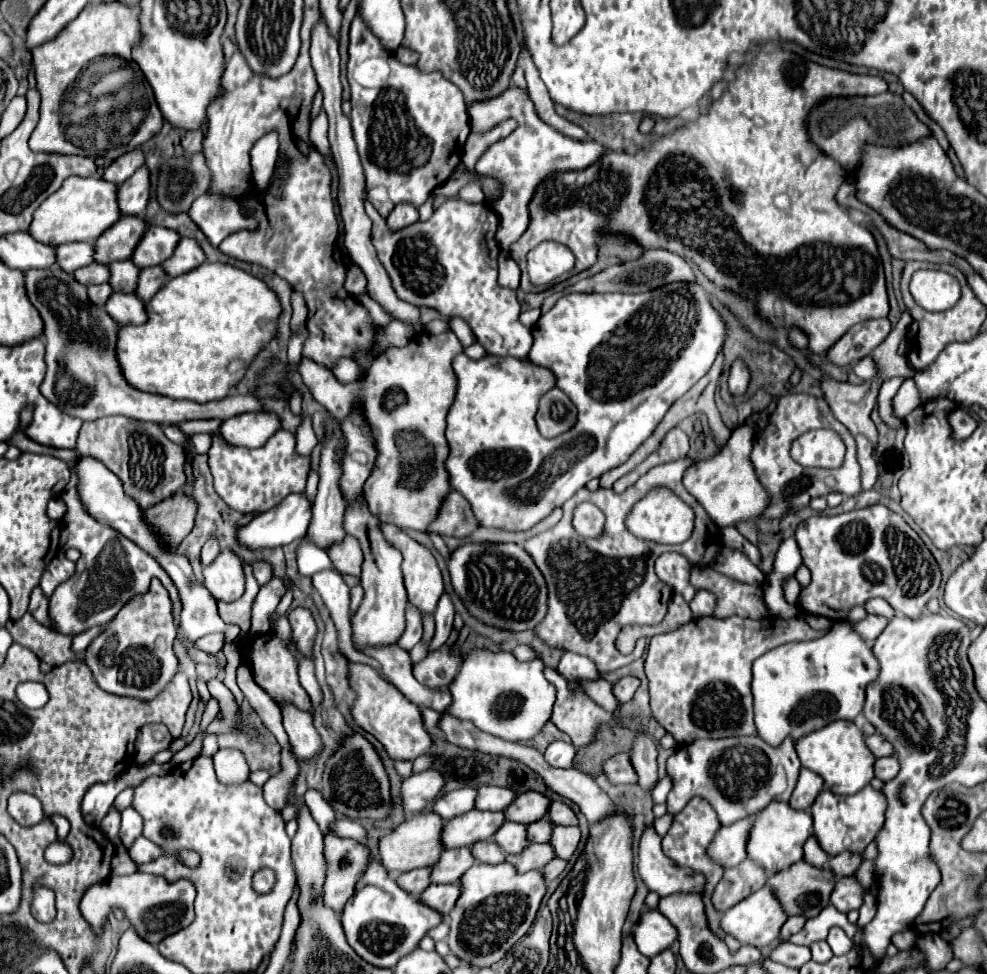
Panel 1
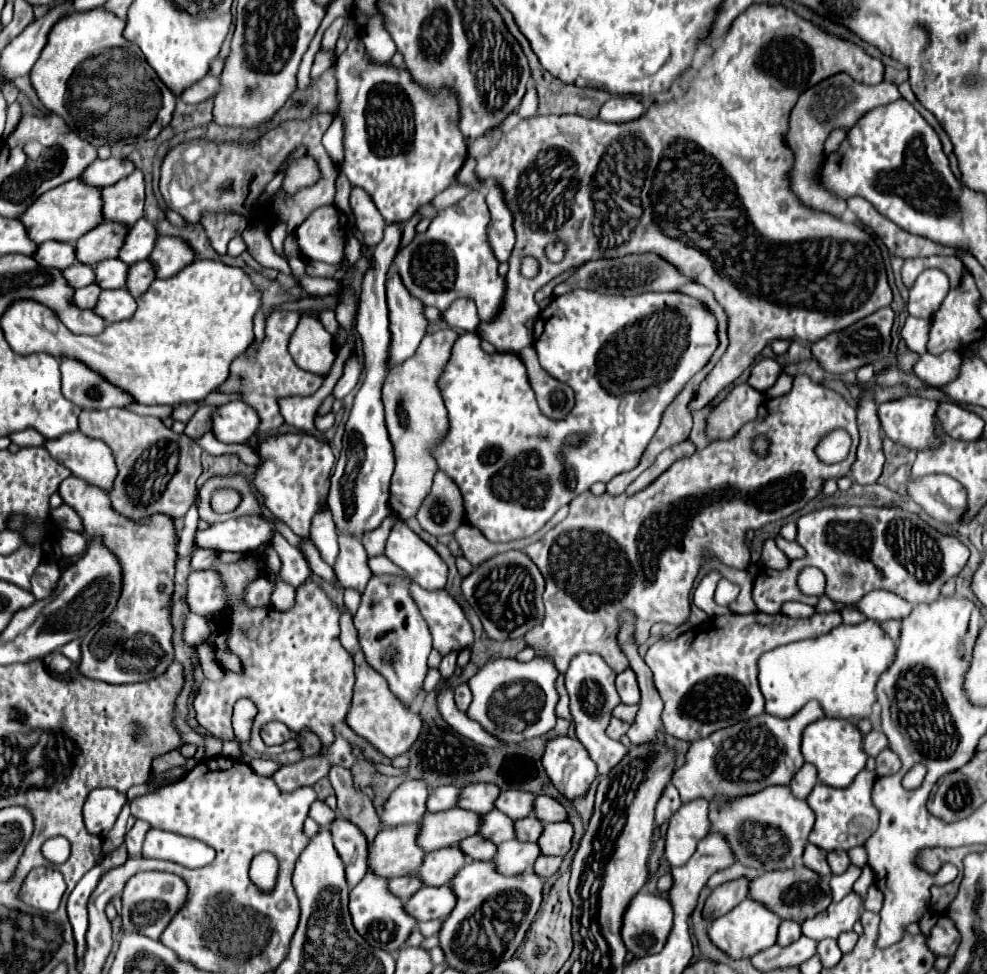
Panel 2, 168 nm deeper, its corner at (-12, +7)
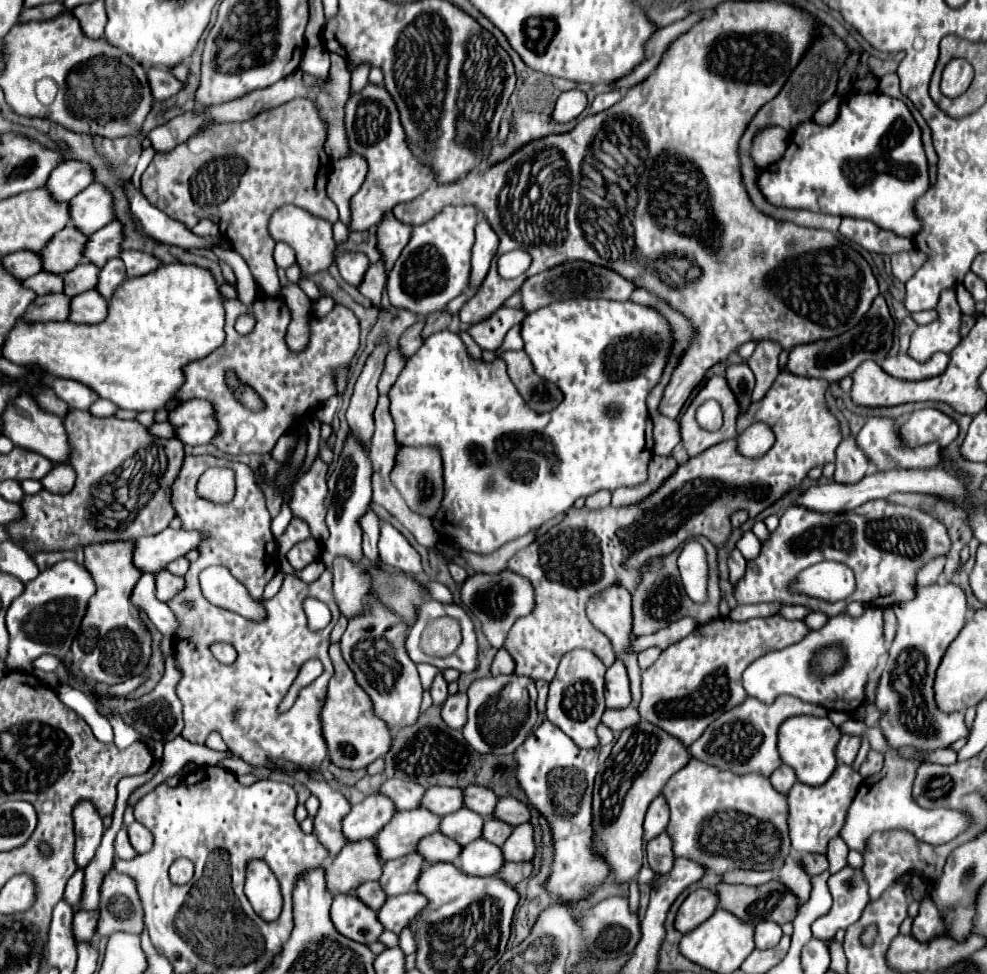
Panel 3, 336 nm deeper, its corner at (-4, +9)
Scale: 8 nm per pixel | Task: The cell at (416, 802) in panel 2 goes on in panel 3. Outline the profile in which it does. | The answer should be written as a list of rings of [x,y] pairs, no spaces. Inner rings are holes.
[[[382,793],[368,795],[358,805],[352,805],[352,811],[344,817],[342,831],[350,841],[358,841],[366,837],[372,839],[394,817],[394,813],[396,813],[396,805],[390,797]]]

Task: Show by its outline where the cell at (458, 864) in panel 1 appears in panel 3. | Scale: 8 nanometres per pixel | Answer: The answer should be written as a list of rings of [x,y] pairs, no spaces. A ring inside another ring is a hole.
[[[420,853],[386,861],[380,883],[388,895],[402,895],[402,893],[414,891],[420,871],[424,867],[426,867],[426,859]]]

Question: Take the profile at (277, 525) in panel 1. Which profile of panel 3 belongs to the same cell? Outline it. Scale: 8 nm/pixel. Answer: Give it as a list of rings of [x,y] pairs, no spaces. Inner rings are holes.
[[[164,529],[158,535],[136,539],[134,563],[142,573],[166,569],[170,561],[184,557],[188,551],[200,547],[204,539],[208,539],[208,535],[202,535],[200,531]]]

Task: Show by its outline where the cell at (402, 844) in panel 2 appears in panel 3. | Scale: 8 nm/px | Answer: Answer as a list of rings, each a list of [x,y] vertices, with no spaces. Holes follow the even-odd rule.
[[[374,839],[350,841],[326,869],[328,887],[332,893],[348,893],[366,881],[378,881],[384,869],[384,859],[376,851]]]

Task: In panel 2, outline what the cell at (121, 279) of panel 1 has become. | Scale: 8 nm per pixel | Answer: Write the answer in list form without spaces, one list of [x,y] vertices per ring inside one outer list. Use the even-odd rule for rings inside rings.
[[[108,259],[96,265],[96,285],[102,289],[122,289],[126,285],[126,275],[128,265],[124,265],[120,259]]]

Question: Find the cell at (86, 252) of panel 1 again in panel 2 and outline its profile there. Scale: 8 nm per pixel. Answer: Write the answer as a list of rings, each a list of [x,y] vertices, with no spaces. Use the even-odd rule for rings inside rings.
[[[44,241],[38,245],[36,255],[32,253],[32,259],[36,263],[50,267],[50,269],[66,269],[76,263],[74,259],[74,245],[70,243],[60,243],[60,241]]]

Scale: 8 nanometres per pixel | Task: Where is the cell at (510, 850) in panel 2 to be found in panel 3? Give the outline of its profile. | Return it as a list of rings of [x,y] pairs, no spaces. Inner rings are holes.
[[[476,839],[476,843],[470,843],[464,847],[458,859],[458,867],[468,875],[498,875],[504,867],[504,853],[498,845],[488,843],[486,839]]]

